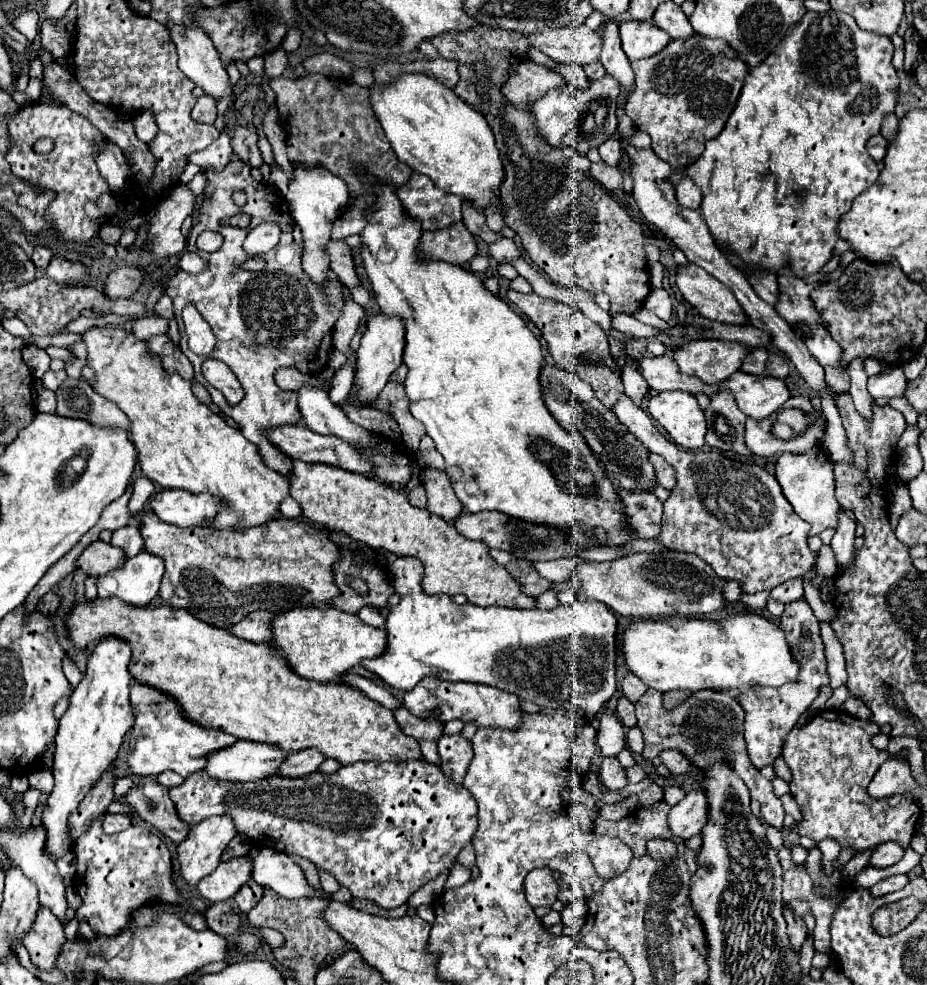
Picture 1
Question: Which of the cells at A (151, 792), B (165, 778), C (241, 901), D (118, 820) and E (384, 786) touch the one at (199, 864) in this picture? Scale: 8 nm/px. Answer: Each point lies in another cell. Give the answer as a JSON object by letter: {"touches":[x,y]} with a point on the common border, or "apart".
{"A":{"touches":[185,836]},"B":"apart","C":"apart","D":"apart","E":{"touches":[219,815]}}

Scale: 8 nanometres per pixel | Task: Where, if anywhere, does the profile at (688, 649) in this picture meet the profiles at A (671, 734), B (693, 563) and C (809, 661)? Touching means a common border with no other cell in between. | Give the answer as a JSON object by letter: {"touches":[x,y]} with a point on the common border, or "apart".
{"A":{"touches":[656,690]},"B":{"touches":[660,617]},"C":{"touches":[791,655]}}

